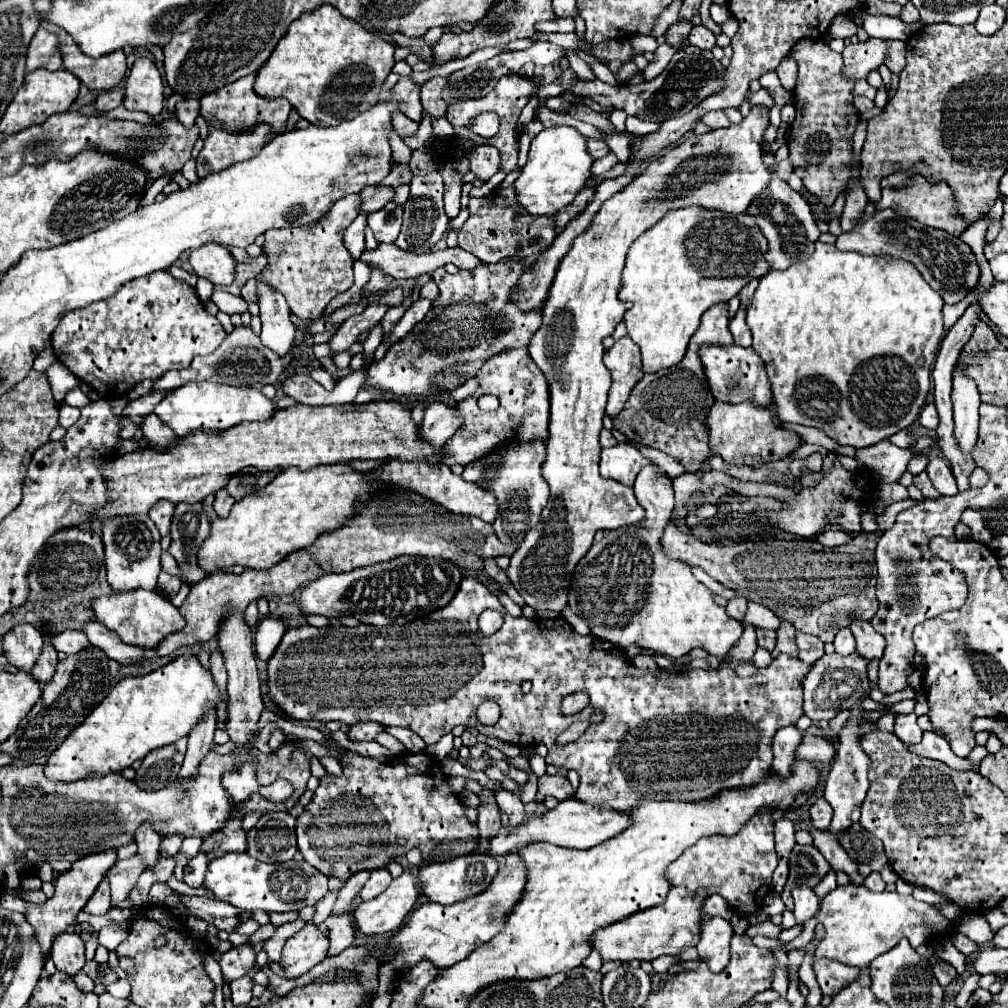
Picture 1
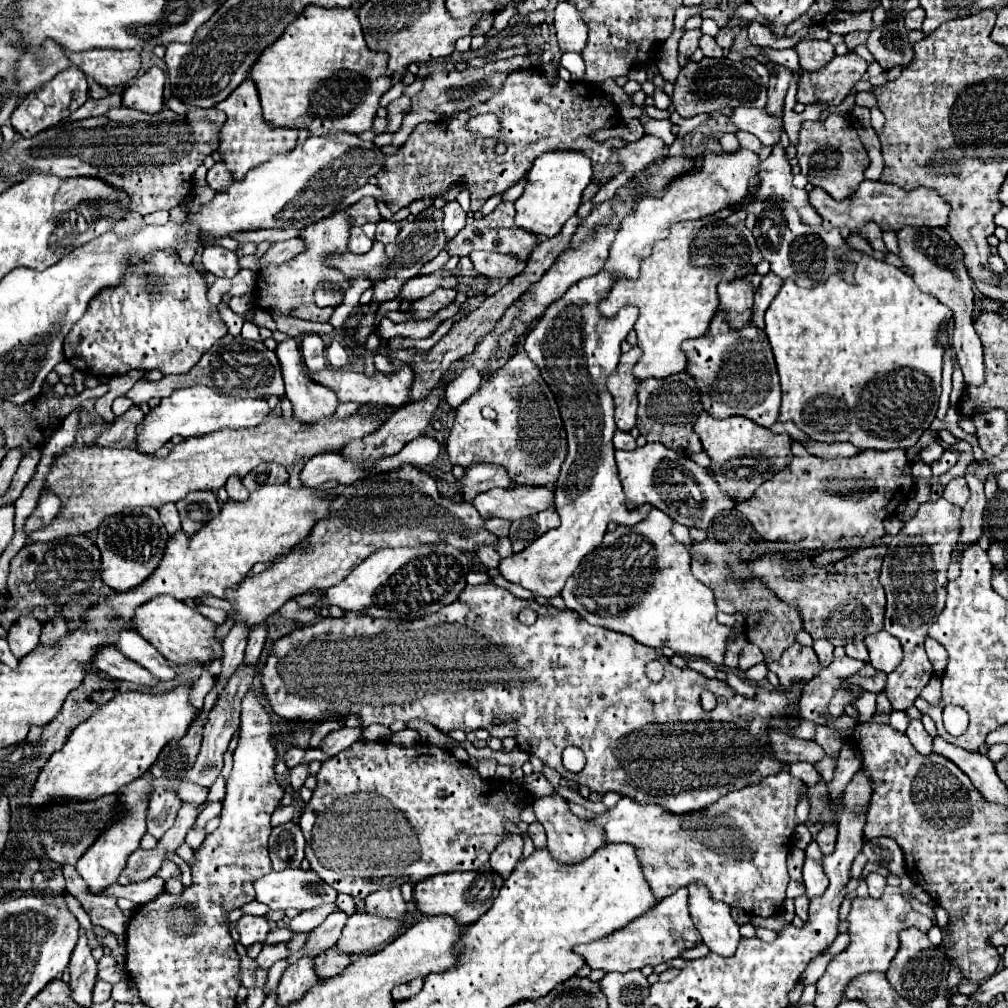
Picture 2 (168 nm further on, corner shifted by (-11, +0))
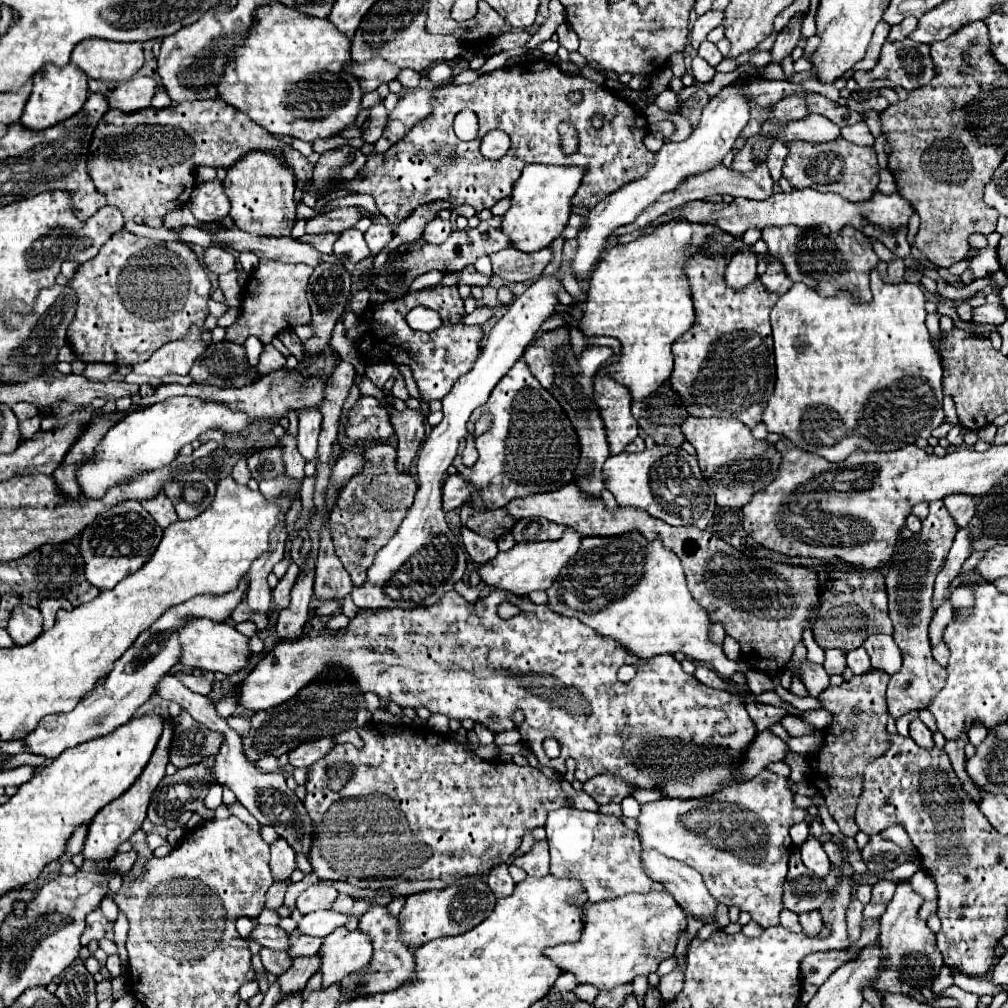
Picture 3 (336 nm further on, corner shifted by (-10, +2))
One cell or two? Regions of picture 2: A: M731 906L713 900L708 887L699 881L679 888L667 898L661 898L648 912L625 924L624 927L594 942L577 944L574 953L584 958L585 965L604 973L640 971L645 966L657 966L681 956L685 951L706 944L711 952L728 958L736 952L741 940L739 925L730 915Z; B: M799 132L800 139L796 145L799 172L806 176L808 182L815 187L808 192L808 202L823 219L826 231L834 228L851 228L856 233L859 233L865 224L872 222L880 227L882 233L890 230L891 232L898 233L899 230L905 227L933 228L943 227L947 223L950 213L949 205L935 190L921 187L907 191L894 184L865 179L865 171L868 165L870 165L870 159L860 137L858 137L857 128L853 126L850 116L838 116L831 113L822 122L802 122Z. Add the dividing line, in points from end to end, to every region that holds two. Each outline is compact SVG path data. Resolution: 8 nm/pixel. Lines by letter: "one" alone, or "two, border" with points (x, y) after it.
A: two, border (685, 886), (690, 920), (695, 926), (702, 942)
B: two, border (864, 178), (854, 193), (843, 199), (835, 199), (821, 187), (815, 187)

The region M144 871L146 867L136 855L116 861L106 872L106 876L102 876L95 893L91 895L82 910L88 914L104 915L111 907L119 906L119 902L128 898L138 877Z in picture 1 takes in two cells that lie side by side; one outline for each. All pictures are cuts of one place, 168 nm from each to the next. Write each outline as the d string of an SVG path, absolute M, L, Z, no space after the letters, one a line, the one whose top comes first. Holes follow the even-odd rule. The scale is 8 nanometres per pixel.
M136 855L129 859L120 859L109 868L106 876L109 877L110 883L110 907L115 908L119 906L119 902L128 898L138 877L144 871L146 867Z
M102 876L95 893L91 895L85 907L82 908L88 914L104 915L110 910L110 883L108 876Z

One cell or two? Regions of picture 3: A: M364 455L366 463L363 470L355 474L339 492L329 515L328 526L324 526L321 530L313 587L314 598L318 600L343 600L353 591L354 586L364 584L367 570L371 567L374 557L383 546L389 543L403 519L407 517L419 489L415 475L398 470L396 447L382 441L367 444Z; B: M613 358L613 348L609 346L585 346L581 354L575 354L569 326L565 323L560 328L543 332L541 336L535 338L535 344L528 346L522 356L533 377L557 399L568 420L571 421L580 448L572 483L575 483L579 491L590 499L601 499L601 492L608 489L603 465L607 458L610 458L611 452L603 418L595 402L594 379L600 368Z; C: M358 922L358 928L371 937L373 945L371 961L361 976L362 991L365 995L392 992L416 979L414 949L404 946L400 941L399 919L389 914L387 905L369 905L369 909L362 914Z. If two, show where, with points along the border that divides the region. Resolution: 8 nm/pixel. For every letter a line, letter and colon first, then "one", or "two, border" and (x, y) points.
A: two, border (328, 525), (334, 554), (354, 585)
B: one
C: one

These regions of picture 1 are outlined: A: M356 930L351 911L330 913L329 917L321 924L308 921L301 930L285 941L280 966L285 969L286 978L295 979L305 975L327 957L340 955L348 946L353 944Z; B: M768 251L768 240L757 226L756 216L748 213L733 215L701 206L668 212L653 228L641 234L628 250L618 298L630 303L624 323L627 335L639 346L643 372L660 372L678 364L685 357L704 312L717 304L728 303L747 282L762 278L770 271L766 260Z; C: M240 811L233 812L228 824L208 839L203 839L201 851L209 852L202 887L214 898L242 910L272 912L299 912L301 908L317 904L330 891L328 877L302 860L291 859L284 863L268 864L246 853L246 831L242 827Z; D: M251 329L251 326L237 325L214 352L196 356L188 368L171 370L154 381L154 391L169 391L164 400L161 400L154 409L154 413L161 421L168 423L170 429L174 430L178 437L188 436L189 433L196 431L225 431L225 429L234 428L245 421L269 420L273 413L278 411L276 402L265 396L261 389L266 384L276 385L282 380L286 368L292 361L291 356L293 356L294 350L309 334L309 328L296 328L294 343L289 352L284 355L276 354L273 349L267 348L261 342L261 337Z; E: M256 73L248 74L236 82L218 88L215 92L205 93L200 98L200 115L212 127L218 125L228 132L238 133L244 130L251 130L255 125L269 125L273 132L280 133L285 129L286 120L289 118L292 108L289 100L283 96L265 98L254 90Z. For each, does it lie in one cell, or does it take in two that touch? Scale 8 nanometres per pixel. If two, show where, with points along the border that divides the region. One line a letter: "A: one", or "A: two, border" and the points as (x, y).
A: two, border (318, 924), (317, 926), (329, 940), (328, 956)
B: one
C: two, border (245, 853), (226, 851), (208, 860)
D: two, border (260, 389), (243, 384), (200, 380), (188, 381), (169, 392)
E: one

